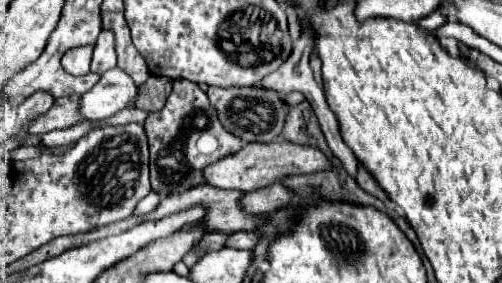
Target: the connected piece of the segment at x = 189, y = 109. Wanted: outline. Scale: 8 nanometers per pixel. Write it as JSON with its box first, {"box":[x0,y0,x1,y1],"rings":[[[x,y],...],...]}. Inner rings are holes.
{"box":[143,80,243,198],"rings":[[[175,80],[165,108],[149,114],[143,126],[151,150],[151,190],[157,192],[159,198],[203,184],[203,170],[209,164],[239,152],[243,146],[243,140],[237,140],[237,136],[221,126],[217,110],[209,104],[207,94],[189,80]]]}

